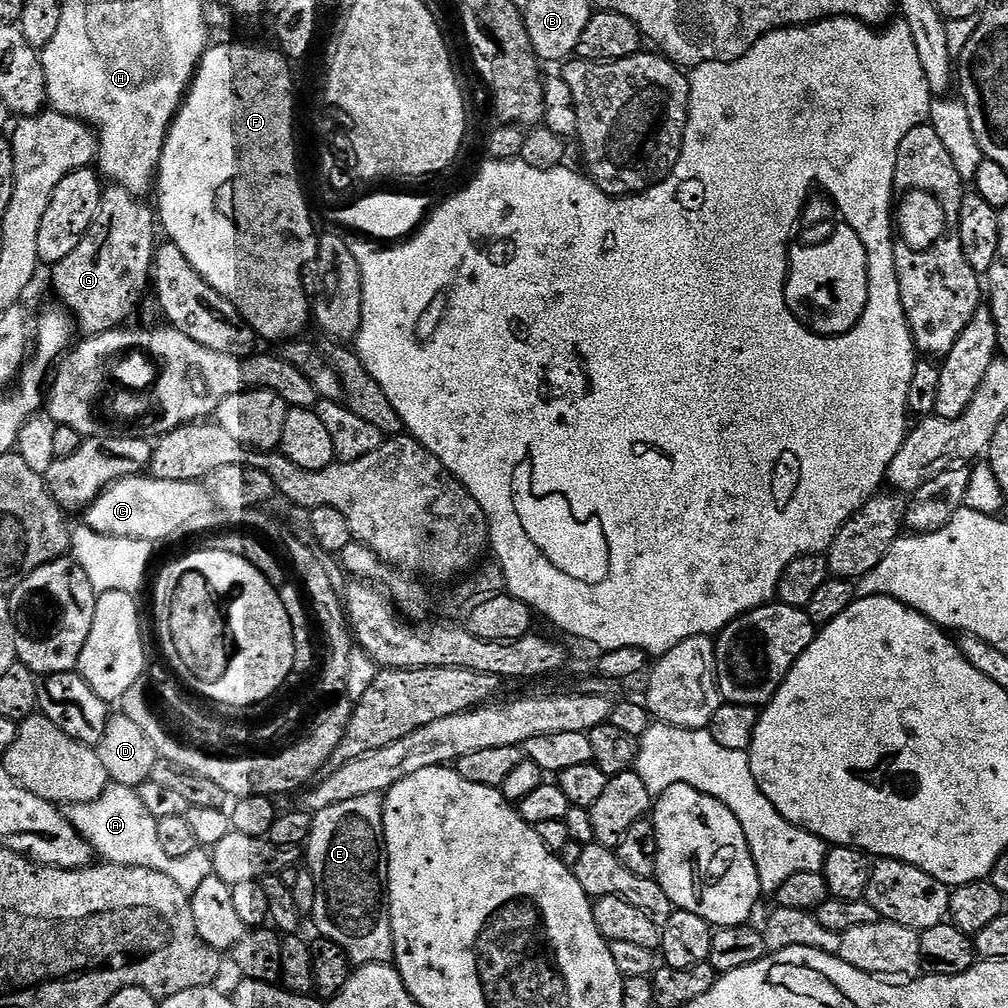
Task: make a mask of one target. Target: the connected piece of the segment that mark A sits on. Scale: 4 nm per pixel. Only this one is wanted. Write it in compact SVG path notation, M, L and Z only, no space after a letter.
M109 783L108 789L94 798L94 802L67 805L66 815L74 830L78 830L78 834L101 861L158 870L174 878L174 882L178 882L178 886L182 886L182 890L189 894L198 890L198 886L202 886L202 882L213 875L211 855L203 847L198 846L186 854L186 858L170 858L170 854L162 850L162 842L158 842L156 819L150 810L146 810L146 806L142 806L142 798L135 788Z

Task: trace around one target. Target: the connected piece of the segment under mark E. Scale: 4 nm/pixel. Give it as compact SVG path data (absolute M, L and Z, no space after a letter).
M364 795L315 813L312 833L306 841L306 864L316 883L310 916L312 920L316 919L319 935L338 942L353 965L389 963L394 957L394 942L388 913L383 799Z

